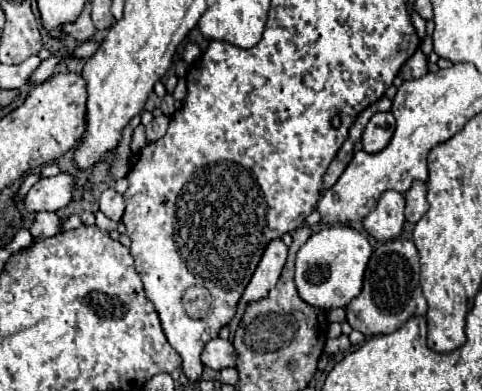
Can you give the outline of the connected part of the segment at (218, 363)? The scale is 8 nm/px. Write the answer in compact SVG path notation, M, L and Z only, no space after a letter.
M213 338L205 344L203 352L201 352L201 362L207 364L213 370L221 370L227 366L235 364L235 352L233 352L233 344L229 340L223 338Z

